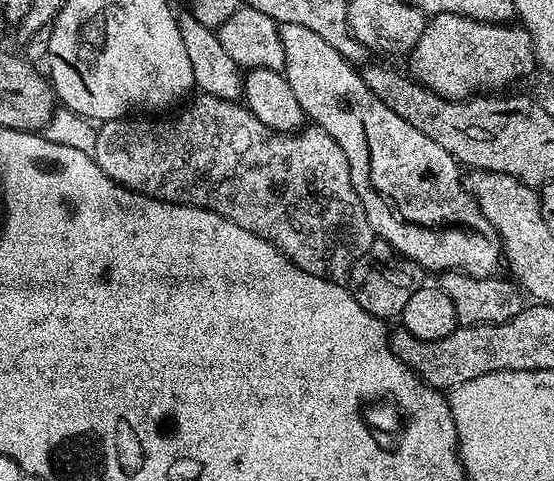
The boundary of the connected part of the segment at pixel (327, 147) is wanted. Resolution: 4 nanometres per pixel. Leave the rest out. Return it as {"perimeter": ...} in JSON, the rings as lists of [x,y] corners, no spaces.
{"perimeter":[[[209,94],[196,96],[196,99],[185,110],[179,110],[175,111],[177,114],[173,118],[164,118],[168,116],[125,116],[99,123],[100,131],[96,134],[96,143],[90,146],[90,153],[96,159],[98,168],[102,168],[102,172],[110,180],[114,180],[119,186],[124,186],[128,190],[133,190],[136,194],[145,194],[147,198],[153,198],[159,202],[169,202],[175,206],[193,206],[199,210],[209,210],[238,224],[238,228],[246,228],[246,232],[256,234],[262,240],[275,246],[277,250],[282,251],[302,272],[319,278],[347,279],[354,264],[372,246],[374,235],[370,228],[370,220],[366,220],[366,212],[350,184],[350,168],[346,164],[346,155],[342,153],[342,148],[338,148],[335,140],[321,126],[315,124],[305,125],[299,132],[272,130],[266,124],[262,124],[262,120],[255,118],[248,111],[247,106],[239,101],[215,98]]]}

